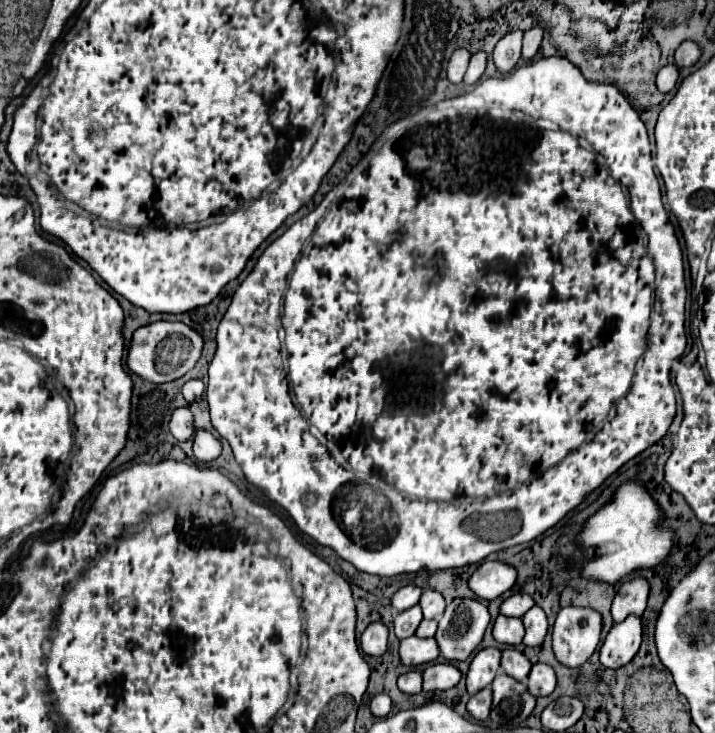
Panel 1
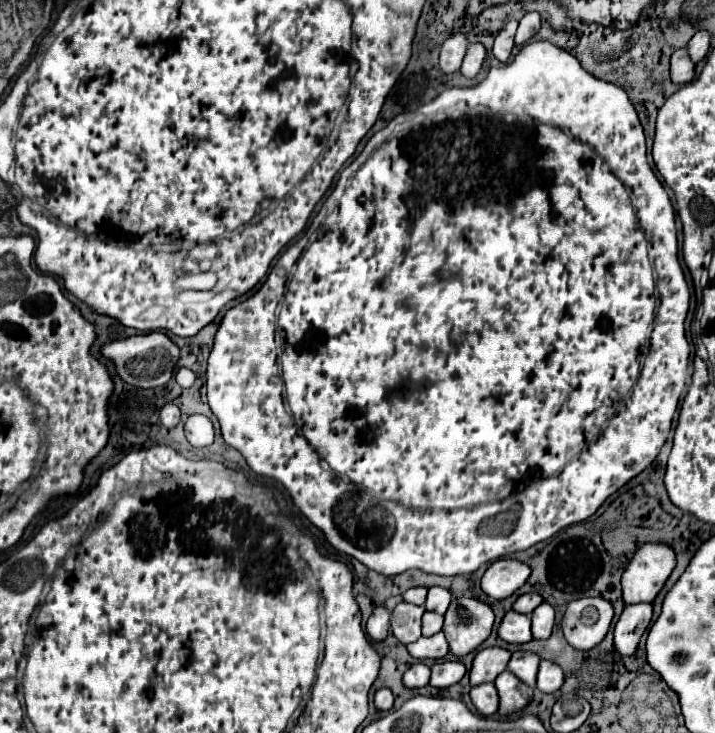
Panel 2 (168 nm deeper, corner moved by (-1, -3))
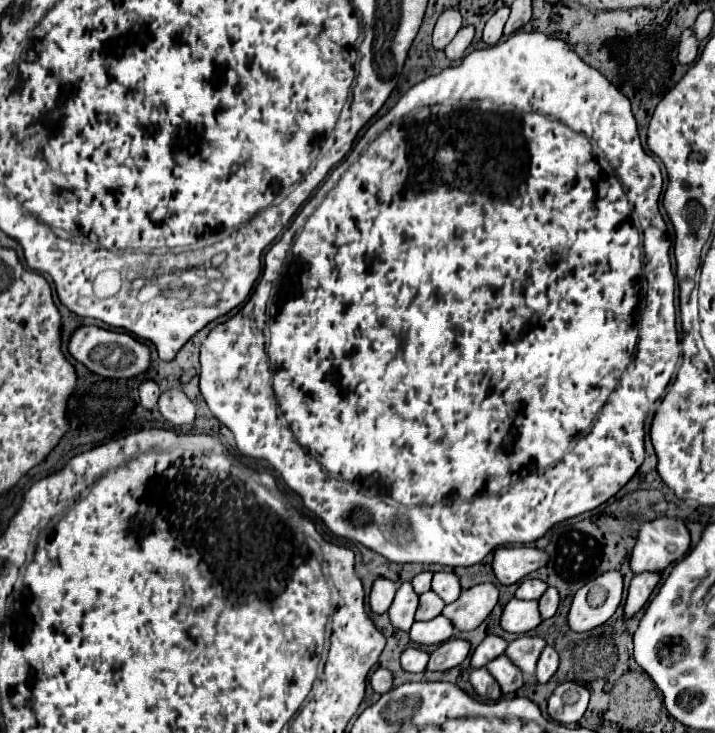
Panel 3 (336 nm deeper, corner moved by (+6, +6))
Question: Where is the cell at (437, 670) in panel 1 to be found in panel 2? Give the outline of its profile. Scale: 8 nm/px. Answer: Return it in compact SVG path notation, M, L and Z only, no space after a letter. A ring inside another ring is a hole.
M441 661L431 667L431 685L433 687L449 687L461 681L465 675L465 665L461 661Z

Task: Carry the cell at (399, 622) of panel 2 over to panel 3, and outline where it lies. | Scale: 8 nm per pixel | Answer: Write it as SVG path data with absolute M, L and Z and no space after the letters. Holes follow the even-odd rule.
M404 582L398 590L396 590L396 596L394 596L394 602L388 610L388 616L390 616L390 622L396 630L404 630L408 632L412 622L414 622L414 612L416 612L416 606L418 606L418 594L412 590L410 582Z

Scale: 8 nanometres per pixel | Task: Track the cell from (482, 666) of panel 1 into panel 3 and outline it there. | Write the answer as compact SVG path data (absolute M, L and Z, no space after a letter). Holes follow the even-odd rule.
M486 636L486 638L478 644L478 648L474 650L474 654L472 654L472 658L470 658L472 668L482 668L482 666L486 666L490 660L498 658L500 654L504 654L506 646L508 646L506 640L500 638L500 636Z

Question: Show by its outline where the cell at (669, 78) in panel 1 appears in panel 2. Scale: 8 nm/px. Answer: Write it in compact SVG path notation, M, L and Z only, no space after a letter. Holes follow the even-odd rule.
M677 49L671 57L671 79L673 83L689 83L695 77L695 63L691 61L687 49Z

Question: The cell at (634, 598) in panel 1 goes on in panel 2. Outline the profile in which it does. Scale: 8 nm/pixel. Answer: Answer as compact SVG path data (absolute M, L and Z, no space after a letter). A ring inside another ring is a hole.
M655 541L643 543L637 549L637 553L633 555L633 559L629 561L629 565L627 565L625 573L623 573L623 579L621 579L625 605L633 605L633 603L639 603L639 601L651 603L657 597L657 593L663 589L665 581L671 577L675 565L677 565L677 553L675 553L675 549L671 545L655 543Z

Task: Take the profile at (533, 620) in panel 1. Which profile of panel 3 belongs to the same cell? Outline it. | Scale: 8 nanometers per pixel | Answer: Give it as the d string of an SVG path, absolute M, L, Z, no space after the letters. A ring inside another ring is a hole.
M548 588L544 592L544 596L538 600L538 604L540 604L542 620L548 620L550 616L554 616L554 612L558 608L558 590L556 588Z

